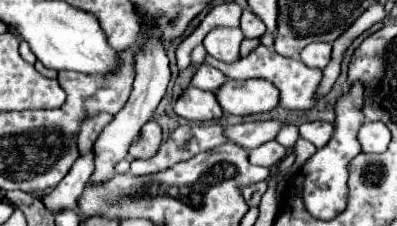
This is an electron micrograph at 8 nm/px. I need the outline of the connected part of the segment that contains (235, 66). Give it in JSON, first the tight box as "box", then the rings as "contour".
{"box":[204,46,322,110],"contour":[[[258,46],[246,58],[240,58],[238,62],[232,62],[232,64],[220,62],[220,60],[216,60],[212,56],[206,56],[204,62],[210,64],[210,66],[214,66],[214,68],[218,68],[220,72],[224,72],[227,77],[232,79],[247,80],[262,78],[262,80],[272,82],[280,90],[280,106],[282,108],[308,110],[308,108],[312,108],[316,104],[316,92],[318,92],[318,86],[320,86],[320,80],[322,80],[322,70],[308,68],[298,58],[282,58],[272,48]]]}

